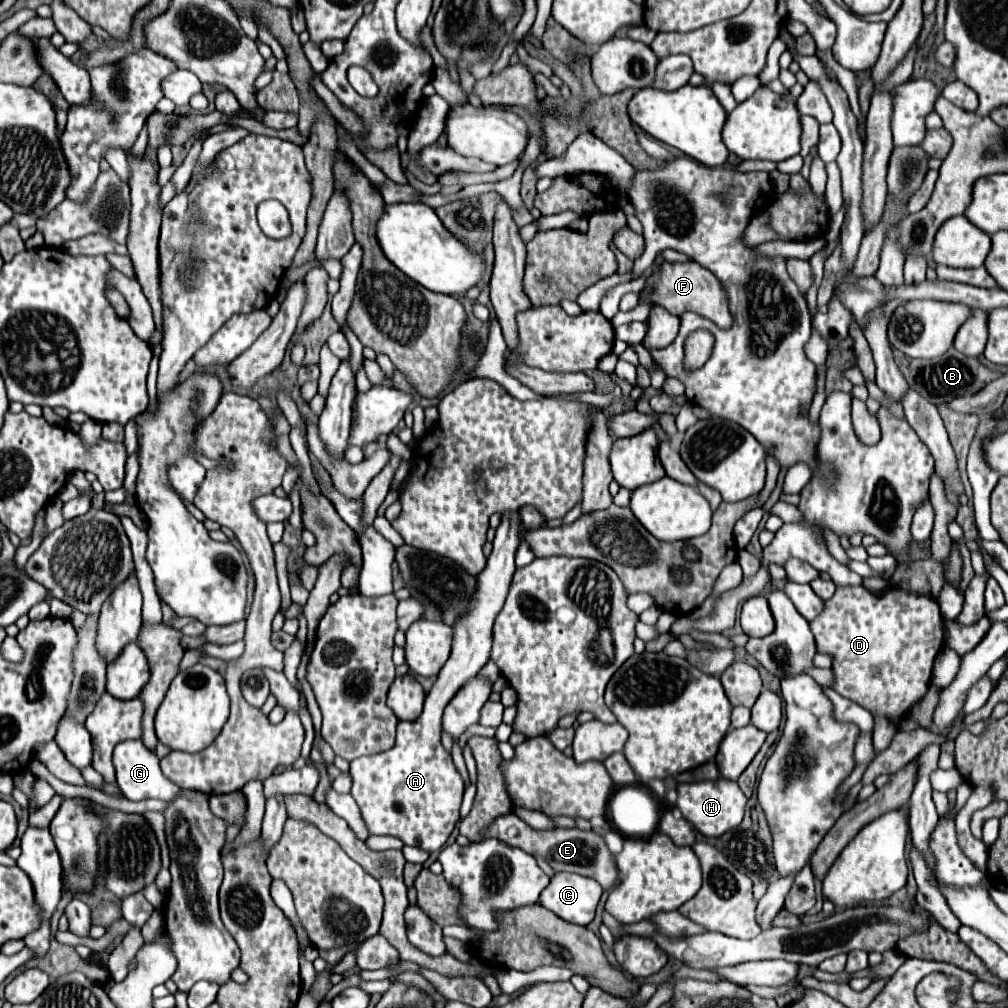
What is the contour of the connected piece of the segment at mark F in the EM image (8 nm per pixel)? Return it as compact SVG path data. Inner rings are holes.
M686 261L686 263L660 263L660 273L654 273L648 277L644 291L650 299L652 305L664 307L670 311L670 315L682 315L684 311L694 311L710 321L714 321L718 327L730 327L732 325L732 315L728 311L726 303L726 293L720 285L720 281L710 273L706 267L702 267L696 261Z

